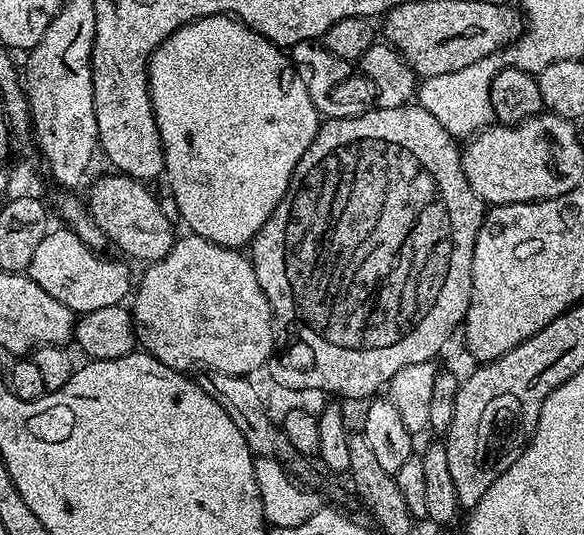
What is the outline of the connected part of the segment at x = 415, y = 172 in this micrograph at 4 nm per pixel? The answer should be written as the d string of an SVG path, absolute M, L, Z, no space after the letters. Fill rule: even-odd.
M408 105L398 107L397 109L385 109L376 106L375 111L367 111L357 113L348 119L327 119L320 126L319 132L315 134L313 145L309 145L309 149L305 149L305 157L301 157L301 161L297 161L297 169L293 173L293 177L287 186L287 192L283 194L283 200L277 205L277 209L273 209L273 213L269 217L269 221L265 221L265 225L257 232L254 239L249 244L249 258L253 269L257 273L257 281L261 285L261 289L265 293L265 297L271 306L271 313L275 321L275 337L280 344L287 346L287 351L282 349L276 350L269 360L269 372L271 371L271 379L279 387L284 387L287 391L328 391L331 395L344 395L347 399L363 399L367 401L376 394L378 387L386 388L391 382L391 378L398 371L405 369L405 365L417 365L418 363L432 362L436 357L435 354L446 345L451 339L451 334L456 334L457 328L466 320L467 310L469 309L469 301L471 300L471 266L473 265L473 249L477 241L477 233L483 224L483 216L485 214L485 204L480 199L479 194L469 185L469 181L463 172L463 156L461 154L460 144L455 136L450 135L441 125L441 121L437 121L437 117L433 117L433 113L429 113L425 108L418 105Z

